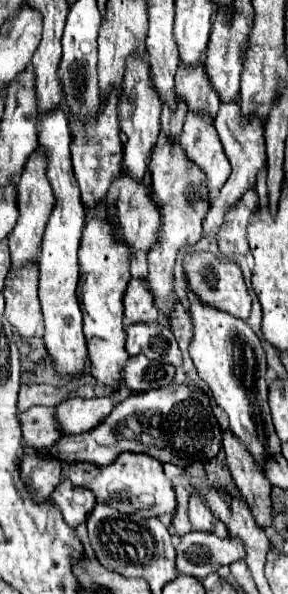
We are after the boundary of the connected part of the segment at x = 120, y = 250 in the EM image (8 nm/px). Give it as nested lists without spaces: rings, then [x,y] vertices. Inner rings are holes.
[[[98,207],[92,215],[88,215],[88,223],[82,233],[80,241],[80,281],[78,281],[78,301],[84,313],[84,335],[88,343],[88,357],[90,357],[90,373],[92,377],[112,387],[114,391],[122,383],[124,365],[128,361],[126,353],[126,331],[122,323],[122,311],[124,311],[124,291],[130,281],[130,257],[128,247],[124,243],[116,241],[116,235],[112,227],[108,225],[108,213],[106,209]]]

